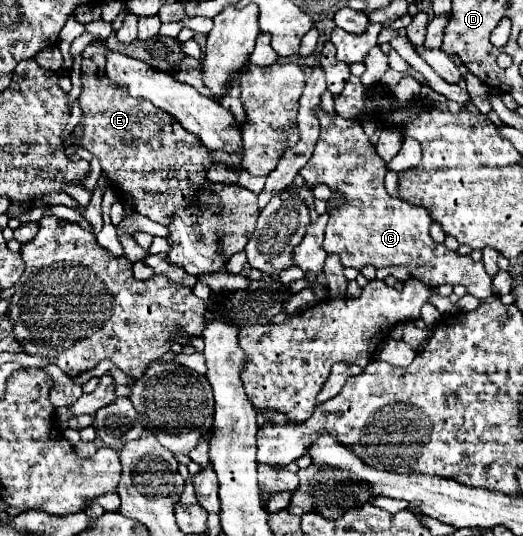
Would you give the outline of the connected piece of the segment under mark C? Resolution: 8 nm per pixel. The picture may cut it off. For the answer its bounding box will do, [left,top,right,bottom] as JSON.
[302,109,492,299]

